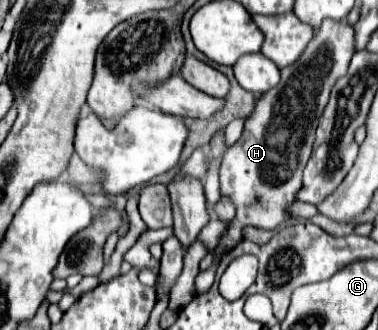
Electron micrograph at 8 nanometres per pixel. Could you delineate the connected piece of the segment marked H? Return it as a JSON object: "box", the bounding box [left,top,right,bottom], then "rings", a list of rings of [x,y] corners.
{"box":[216,20,354,258],"rings":[[[324,20],[324,24],[320,24],[320,28],[316,30],[308,48],[304,50],[304,56],[300,56],[300,60],[296,60],[296,64],[290,64],[288,68],[282,70],[282,80],[280,80],[278,88],[272,88],[272,92],[264,92],[260,96],[254,112],[246,118],[244,132],[242,132],[240,140],[232,148],[226,150],[224,160],[222,160],[220,190],[224,196],[232,198],[232,202],[236,204],[236,216],[230,222],[228,232],[220,240],[220,246],[216,248],[216,258],[226,248],[230,250],[242,240],[242,228],[246,224],[256,226],[256,228],[264,228],[264,230],[274,230],[280,224],[286,224],[290,220],[286,206],[294,202],[296,192],[300,190],[302,170],[304,170],[304,166],[310,158],[310,152],[312,152],[318,120],[320,120],[320,116],[328,104],[332,84],[340,76],[346,74],[352,54],[354,54],[354,28],[344,20],[340,20],[340,22]]]}

